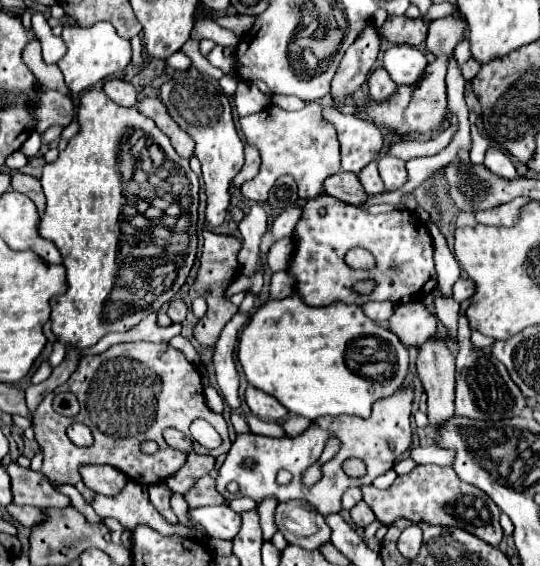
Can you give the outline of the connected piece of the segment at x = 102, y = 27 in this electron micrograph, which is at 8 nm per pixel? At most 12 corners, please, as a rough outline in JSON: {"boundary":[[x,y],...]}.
{"boundary":[[113,25],[63,27],[71,95],[131,63]]}

